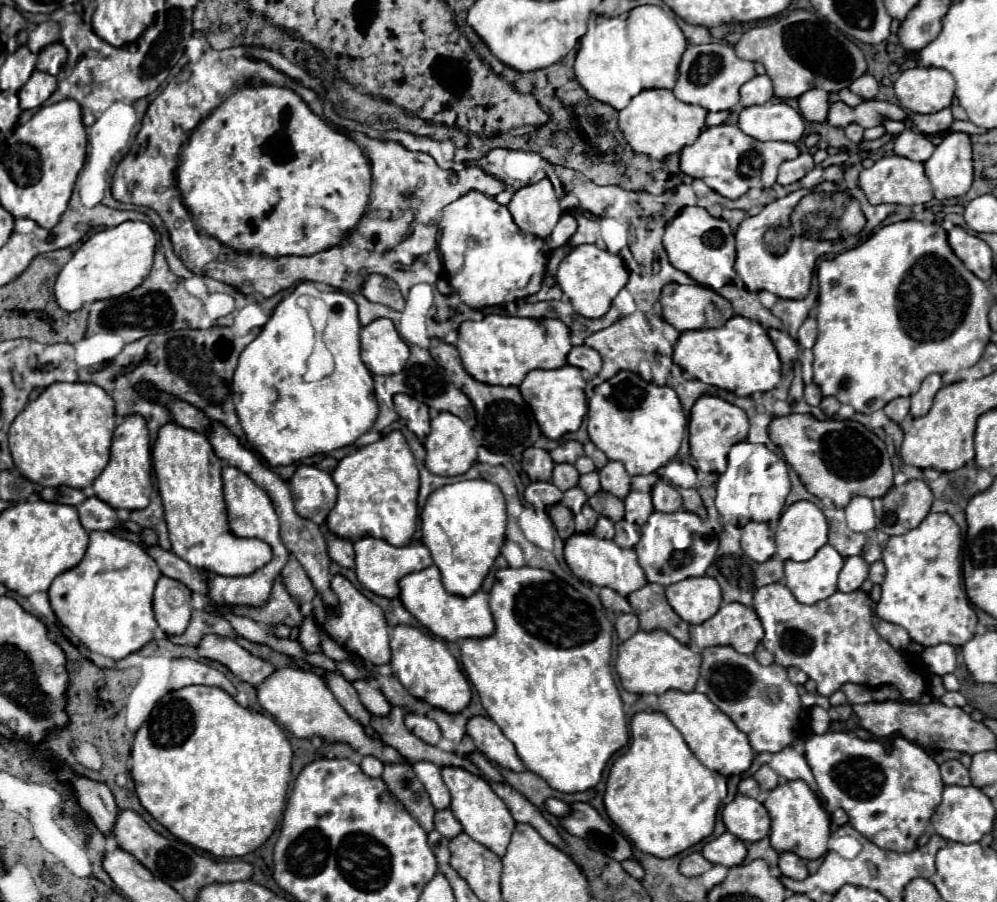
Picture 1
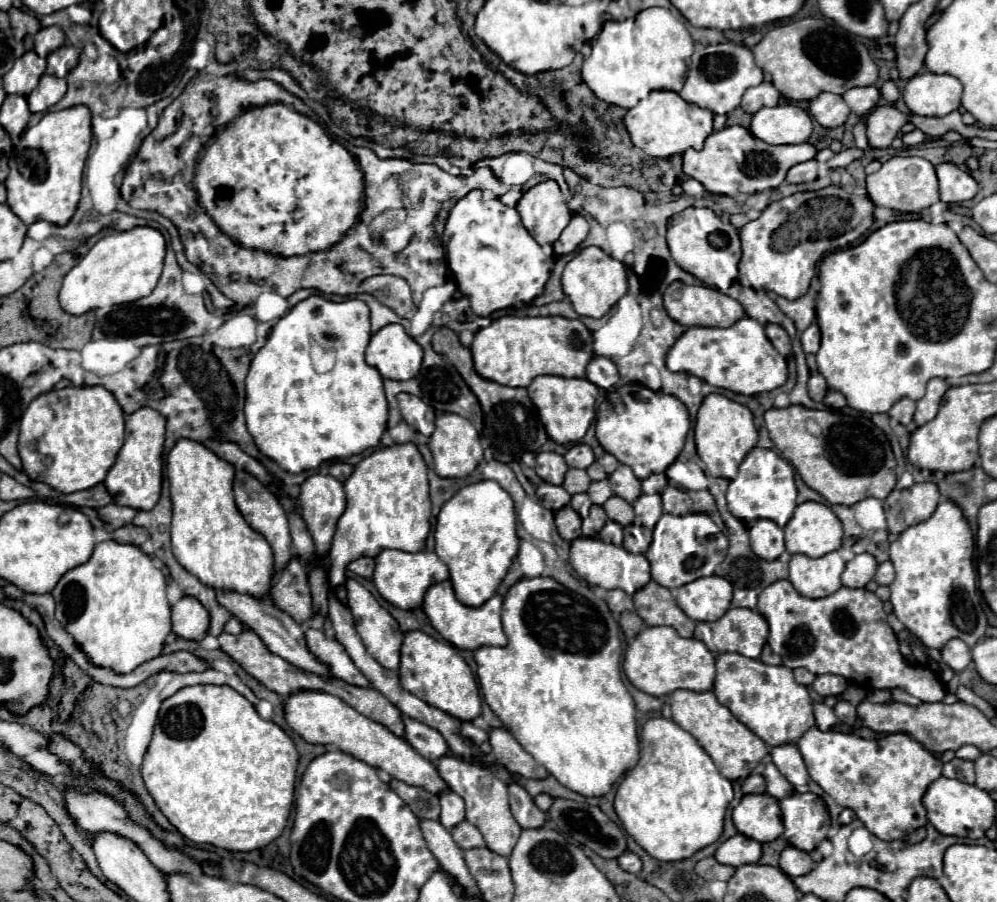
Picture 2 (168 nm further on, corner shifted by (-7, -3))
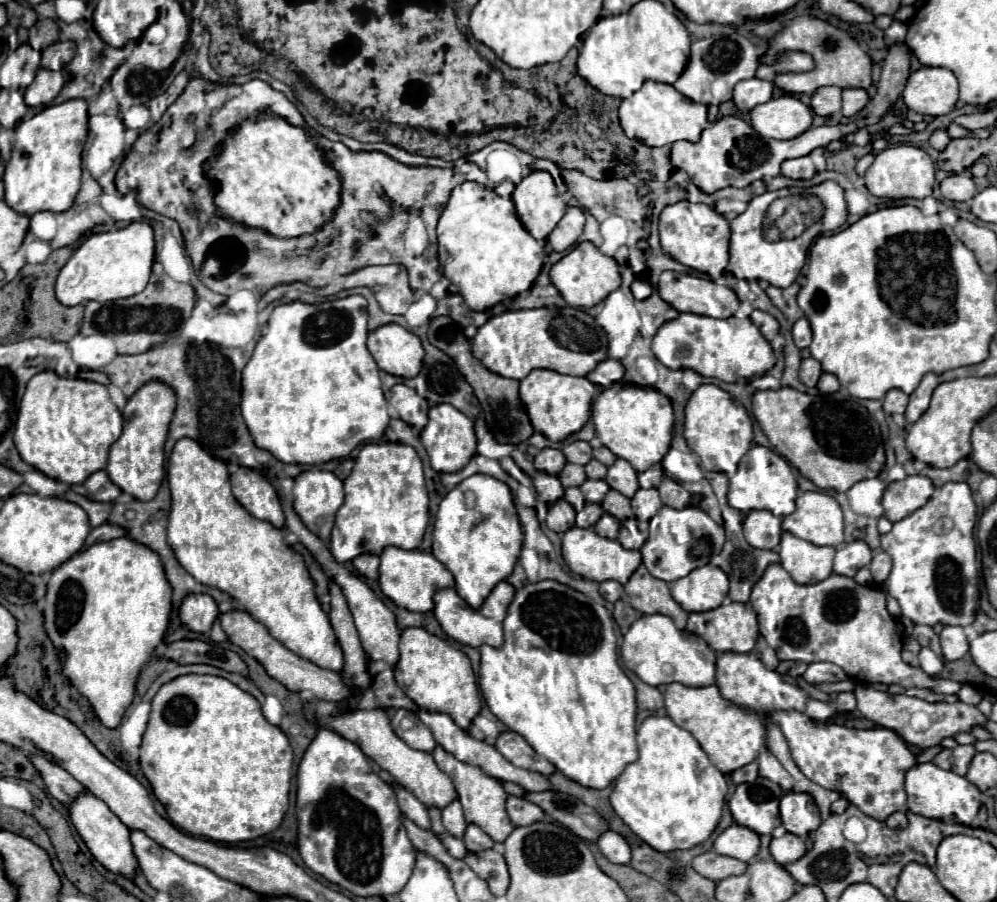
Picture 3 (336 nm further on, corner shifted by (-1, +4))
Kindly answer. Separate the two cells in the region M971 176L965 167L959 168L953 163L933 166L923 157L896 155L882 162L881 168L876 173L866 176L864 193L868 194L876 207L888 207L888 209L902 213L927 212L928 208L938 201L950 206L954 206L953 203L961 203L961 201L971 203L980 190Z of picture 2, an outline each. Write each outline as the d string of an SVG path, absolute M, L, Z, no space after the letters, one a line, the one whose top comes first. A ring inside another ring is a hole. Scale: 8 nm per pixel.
M890 156L882 162L876 173L870 173L866 178L864 193L868 194L876 207L888 207L902 213L917 213L927 212L931 205L941 201L936 166L923 157Z
M942 163L936 166L936 175L940 185L941 201L950 206L961 201L971 201L980 190L975 179L965 167L959 168L953 163Z

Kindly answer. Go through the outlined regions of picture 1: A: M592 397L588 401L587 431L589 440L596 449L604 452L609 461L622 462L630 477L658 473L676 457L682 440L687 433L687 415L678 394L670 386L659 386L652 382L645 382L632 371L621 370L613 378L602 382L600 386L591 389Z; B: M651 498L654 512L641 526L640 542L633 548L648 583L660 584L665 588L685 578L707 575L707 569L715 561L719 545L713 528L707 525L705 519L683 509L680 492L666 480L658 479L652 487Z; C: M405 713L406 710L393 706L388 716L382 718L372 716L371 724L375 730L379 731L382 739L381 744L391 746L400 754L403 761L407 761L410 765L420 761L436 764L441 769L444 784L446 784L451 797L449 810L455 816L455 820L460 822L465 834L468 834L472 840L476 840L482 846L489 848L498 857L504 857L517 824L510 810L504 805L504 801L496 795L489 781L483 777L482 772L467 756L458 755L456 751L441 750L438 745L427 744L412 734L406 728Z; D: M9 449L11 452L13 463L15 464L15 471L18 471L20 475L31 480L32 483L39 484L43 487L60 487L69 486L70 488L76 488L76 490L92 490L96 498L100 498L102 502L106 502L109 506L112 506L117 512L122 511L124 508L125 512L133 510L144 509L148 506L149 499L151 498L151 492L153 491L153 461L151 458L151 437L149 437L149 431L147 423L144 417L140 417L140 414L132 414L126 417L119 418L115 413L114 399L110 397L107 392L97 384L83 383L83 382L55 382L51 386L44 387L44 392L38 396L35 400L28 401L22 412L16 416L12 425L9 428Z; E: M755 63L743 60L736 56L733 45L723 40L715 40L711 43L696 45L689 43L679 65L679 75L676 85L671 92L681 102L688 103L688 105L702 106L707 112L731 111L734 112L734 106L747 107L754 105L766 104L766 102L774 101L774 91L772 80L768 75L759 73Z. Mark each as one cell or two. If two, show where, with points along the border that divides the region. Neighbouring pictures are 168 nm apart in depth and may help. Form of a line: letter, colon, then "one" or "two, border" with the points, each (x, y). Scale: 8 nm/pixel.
A: one
B: two, border (682, 509), (670, 512), (654, 511)
C: two, border (440, 768), (449, 765), (458, 766), (482, 776)
D: two, border (118, 420), (113, 429), (107, 463), (92, 482), (90, 488)
E: two, border (759, 73), (754, 75), (739, 89), (740, 105)

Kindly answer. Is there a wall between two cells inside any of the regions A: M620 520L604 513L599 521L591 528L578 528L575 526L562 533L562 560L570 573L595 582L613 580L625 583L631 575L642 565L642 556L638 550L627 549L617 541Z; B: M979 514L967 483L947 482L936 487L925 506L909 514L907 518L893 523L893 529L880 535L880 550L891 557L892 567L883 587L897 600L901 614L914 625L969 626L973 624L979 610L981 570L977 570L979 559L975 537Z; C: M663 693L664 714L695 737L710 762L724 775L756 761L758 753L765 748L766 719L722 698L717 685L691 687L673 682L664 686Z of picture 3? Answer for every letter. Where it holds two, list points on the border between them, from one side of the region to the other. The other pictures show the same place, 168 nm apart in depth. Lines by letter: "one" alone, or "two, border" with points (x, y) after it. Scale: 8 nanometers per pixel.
A: two, border (594, 527), (600, 535), (615, 540)
B: one
C: one

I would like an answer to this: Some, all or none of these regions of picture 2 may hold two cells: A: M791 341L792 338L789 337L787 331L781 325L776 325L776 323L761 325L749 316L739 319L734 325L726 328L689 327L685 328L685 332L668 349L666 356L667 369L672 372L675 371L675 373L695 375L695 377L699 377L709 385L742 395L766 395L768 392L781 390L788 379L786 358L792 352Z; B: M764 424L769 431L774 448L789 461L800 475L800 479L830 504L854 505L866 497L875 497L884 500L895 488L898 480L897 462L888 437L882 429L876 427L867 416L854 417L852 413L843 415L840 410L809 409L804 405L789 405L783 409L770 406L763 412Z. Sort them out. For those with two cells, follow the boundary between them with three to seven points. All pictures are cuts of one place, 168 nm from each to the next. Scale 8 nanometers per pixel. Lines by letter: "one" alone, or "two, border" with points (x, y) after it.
A: two, border (764, 325), (766, 337), (785, 358)
B: one

